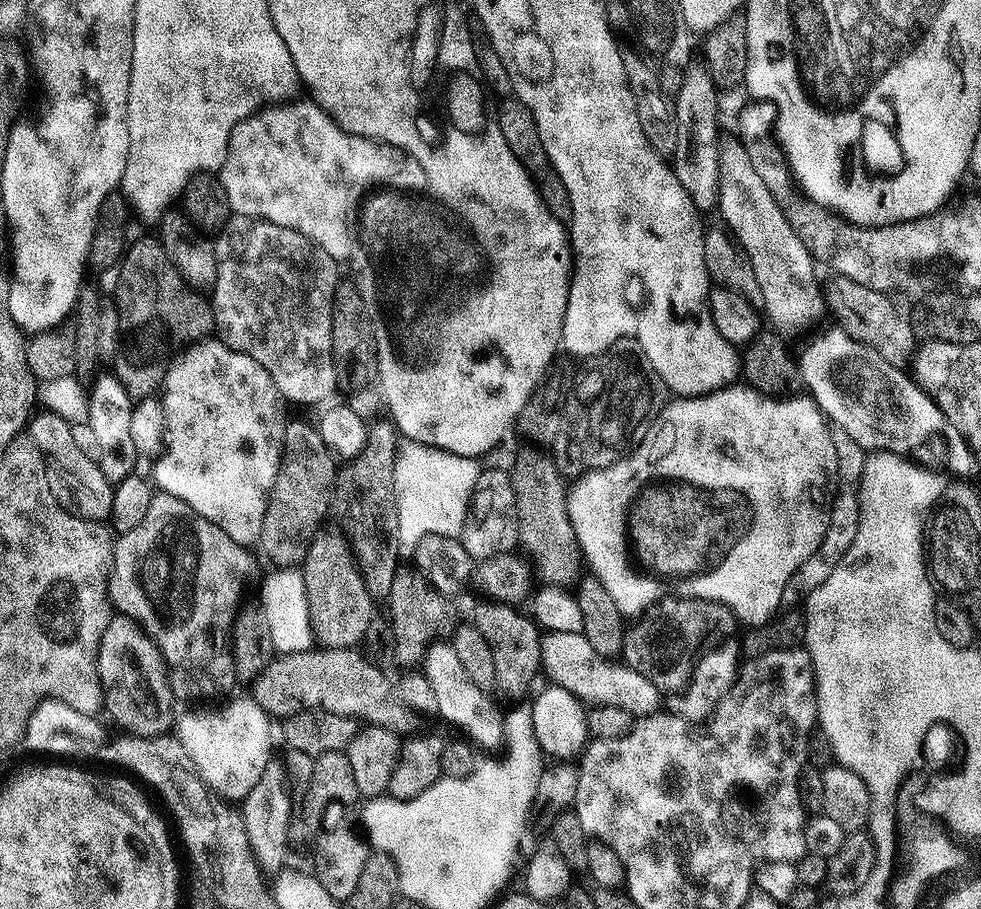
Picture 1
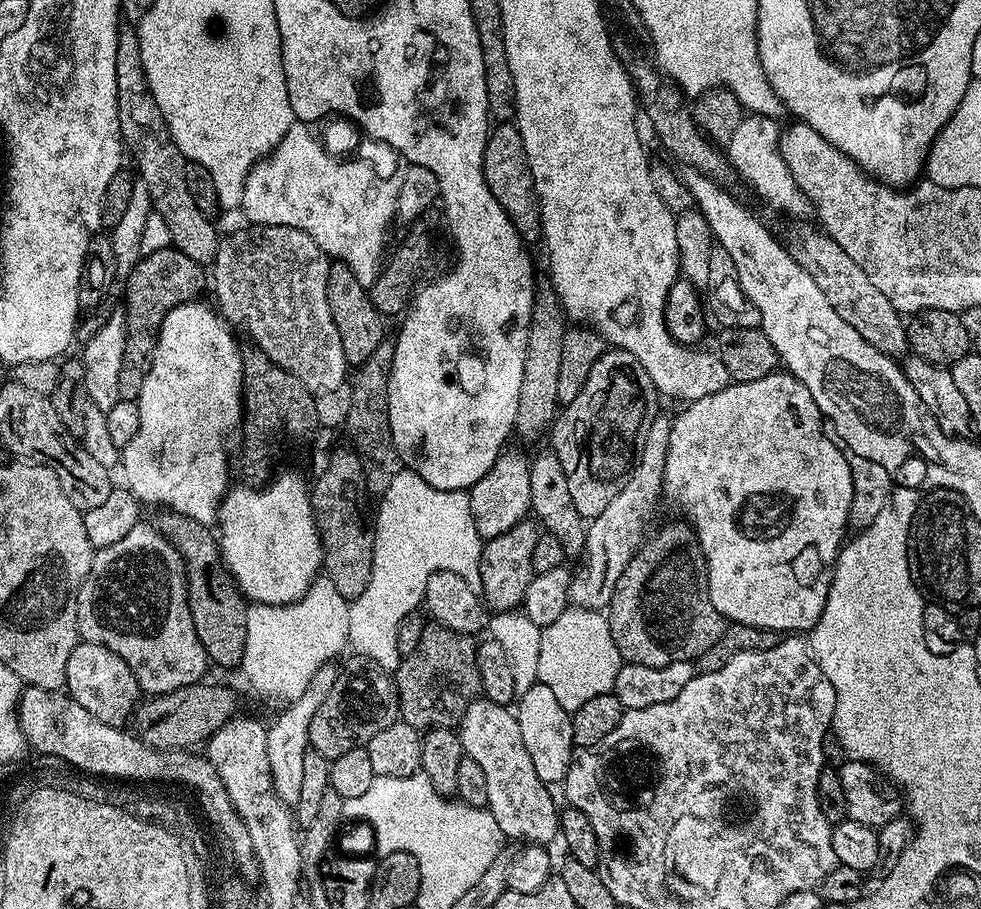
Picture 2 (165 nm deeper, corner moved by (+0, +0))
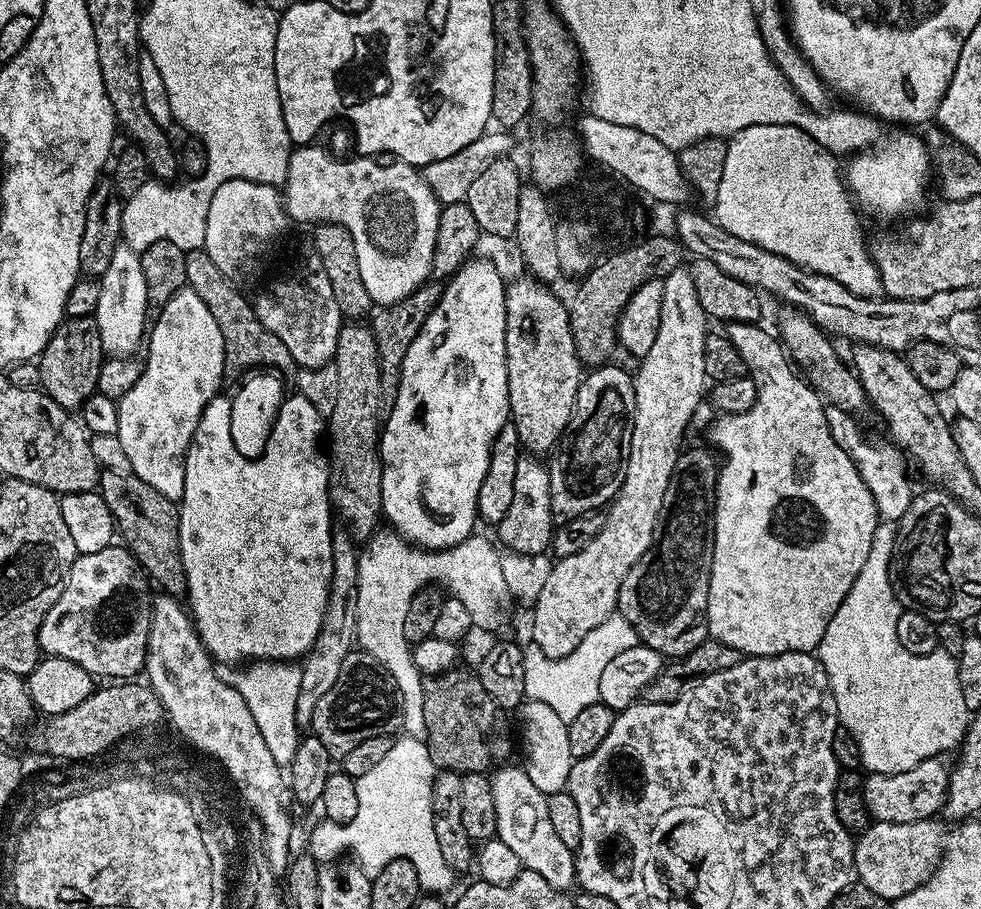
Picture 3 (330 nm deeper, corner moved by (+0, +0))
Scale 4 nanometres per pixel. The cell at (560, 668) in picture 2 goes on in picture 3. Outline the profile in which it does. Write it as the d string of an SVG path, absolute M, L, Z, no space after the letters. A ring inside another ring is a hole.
M619 614L608 616L600 626L590 630L582 638L578 646L568 655L560 659L545 656L541 648L530 644L524 648L523 669L525 671L524 695L529 700L536 700L548 704L564 722L574 720L575 715L586 707L597 703L599 679L606 670L606 665L612 658L622 654L630 646L637 643L636 632L626 622L626 618Z

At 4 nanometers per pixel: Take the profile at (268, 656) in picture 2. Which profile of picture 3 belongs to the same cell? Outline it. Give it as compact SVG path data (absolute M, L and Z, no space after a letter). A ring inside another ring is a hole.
M258 660L247 666L237 667L233 672L236 673L230 676L231 683L250 708L250 714L254 716L254 723L258 726L258 734L262 734L274 762L286 766L294 758L294 750L298 750L302 739L301 733L296 733L298 690L302 682L300 668L292 662Z

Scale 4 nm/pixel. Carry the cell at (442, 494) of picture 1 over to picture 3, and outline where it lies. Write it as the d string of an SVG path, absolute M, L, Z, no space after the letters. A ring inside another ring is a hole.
M377 530L359 549L355 643L369 652L396 683L405 736L422 741L428 739L426 718L422 714L426 703L422 673L410 651L410 642L404 637L410 602L429 586L439 586L466 606L473 629L498 627L504 620L504 600L509 599L509 594L506 577L502 574L502 552L493 544L486 537L473 534L453 548L425 550L409 544L397 532Z

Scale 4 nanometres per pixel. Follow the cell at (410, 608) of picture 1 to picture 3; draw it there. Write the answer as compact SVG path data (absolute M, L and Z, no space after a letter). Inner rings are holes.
M453 666L438 676L427 677L423 681L426 703L422 714L426 718L428 731L428 760L436 763L437 769L445 772L482 772L487 773L493 766L500 766L509 759L512 752L512 732L508 729L505 709L500 708L486 694L486 686L482 686L479 675L475 671L467 672L461 666Z

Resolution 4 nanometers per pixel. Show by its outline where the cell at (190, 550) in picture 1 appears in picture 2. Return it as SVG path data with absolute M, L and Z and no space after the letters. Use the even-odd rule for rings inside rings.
M147 522L136 524L134 530L130 530L130 534L126 534L126 538L114 542L114 546L106 546L105 548L99 549L99 551L93 555L90 574L86 574L86 578L78 590L78 598L76 599L76 621L78 622L80 639L83 643L98 644L100 646L106 646L108 650L114 650L114 654L118 654L118 658L122 658L122 662L126 662L126 666L130 666L130 670L138 682L141 693L153 697L161 696L167 692L173 692L179 688L185 688L191 684L201 683L201 681L205 679L204 671L210 668L210 661L206 650L202 646L202 642L198 642L198 634L194 630L192 619L190 618L188 579L184 573L184 560L180 556L180 551L162 535L159 528L153 526L151 523L148 524Z

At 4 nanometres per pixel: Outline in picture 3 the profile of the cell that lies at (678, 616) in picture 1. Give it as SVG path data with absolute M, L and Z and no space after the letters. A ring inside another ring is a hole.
M711 447L708 448L692 448L689 452L688 449L681 451L676 463L676 472L670 478L666 486L666 494L662 498L662 510L656 523L656 531L659 535L652 541L650 550L646 550L646 554L638 558L630 574L626 574L616 603L619 615L624 616L626 622L630 622L630 626L636 632L637 641L658 650L665 658L690 654L694 646L709 639L708 595L714 550L718 456Z

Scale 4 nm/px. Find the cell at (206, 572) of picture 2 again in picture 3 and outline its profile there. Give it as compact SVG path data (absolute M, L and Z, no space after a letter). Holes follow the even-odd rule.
M110 470L101 471L98 491L106 506L110 506L110 514L116 523L123 547L131 552L145 577L153 585L161 584L164 587L161 589L167 595L183 597L186 592L186 578L180 557L180 514L177 501L166 498L166 494L158 494L154 486L142 482L142 478L138 478L133 472L117 474Z

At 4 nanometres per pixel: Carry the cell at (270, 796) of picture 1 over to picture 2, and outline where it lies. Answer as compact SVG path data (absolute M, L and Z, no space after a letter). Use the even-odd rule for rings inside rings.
M332 662L322 665L314 674L314 678L310 678L306 690L302 690L300 697L284 706L284 709L277 714L276 721L267 725L266 755L270 761L270 778L274 782L274 790L289 806L295 805L302 794L302 754L306 754L306 750L310 747L308 742L310 722L314 722L314 714L318 714L318 706L322 706L328 693L338 683L334 665L336 664Z

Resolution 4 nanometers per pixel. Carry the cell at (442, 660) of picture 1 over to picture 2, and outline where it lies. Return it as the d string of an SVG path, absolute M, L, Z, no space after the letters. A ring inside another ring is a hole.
M477 698L475 700L471 700L470 703L466 706L466 714L462 719L460 719L458 725L458 735L460 741L462 742L462 746L464 747L464 755L469 756L470 758L474 758L474 762L478 762L478 766L482 766L482 771L486 777L486 798L488 799L487 809L491 812L492 817L494 818L494 822L498 822L498 826L500 827L501 833L505 837L508 836L512 840L524 840L520 842L527 842L532 846L548 846L551 845L552 839L557 839L559 830L560 830L560 817L558 815L558 807L556 808L556 804L552 801L552 796L550 793L549 785L544 784L538 778L538 773L534 770L534 765L530 760L529 751L526 750L526 745L522 740L522 731L519 730L519 722L517 720L517 713L513 711L511 707L505 706L503 704L492 704L488 700L483 698Z

